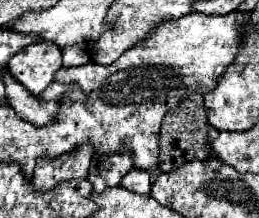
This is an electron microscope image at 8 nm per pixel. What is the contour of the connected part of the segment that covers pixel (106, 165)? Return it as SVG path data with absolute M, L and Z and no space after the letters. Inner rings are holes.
M121 152L113 154L113 156L93 156L87 180L93 184L95 192L101 194L105 188L121 186L123 176L131 168L133 168L133 164L131 164L127 152L125 152L125 156L121 156Z

